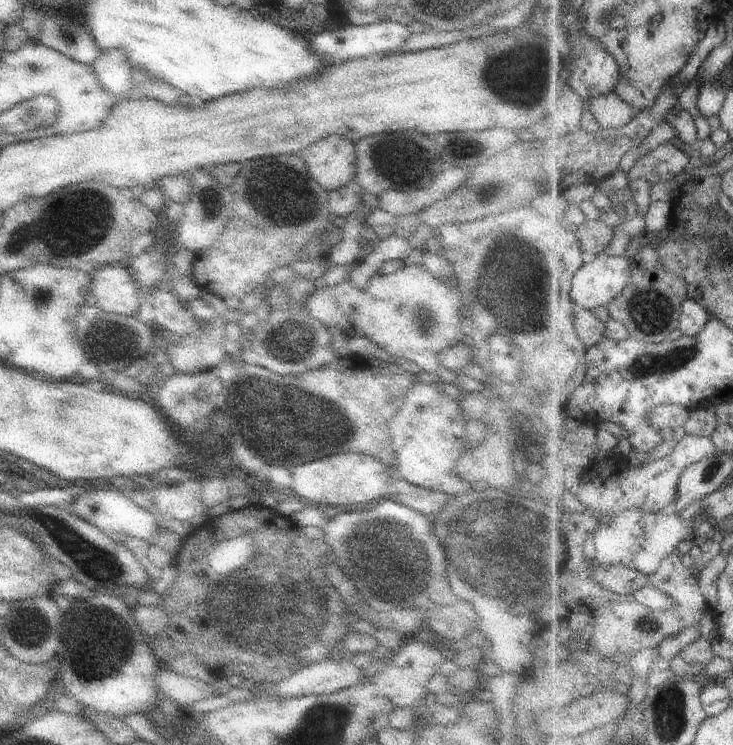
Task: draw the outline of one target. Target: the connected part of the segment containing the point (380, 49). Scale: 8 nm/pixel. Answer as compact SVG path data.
M386 19L366 26L349 24L344 28L336 28L336 30L327 28L318 36L310 36L308 44L312 46L312 52L322 60L354 60L372 55L386 54L386 52L396 52L408 42L408 38L412 36L412 33L409 26Z

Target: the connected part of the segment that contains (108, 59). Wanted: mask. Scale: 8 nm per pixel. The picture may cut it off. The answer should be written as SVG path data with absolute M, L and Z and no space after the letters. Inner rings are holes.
M110 48L108 52L102 53L92 68L108 92L112 92L118 99L128 97L132 88L132 66L120 48Z

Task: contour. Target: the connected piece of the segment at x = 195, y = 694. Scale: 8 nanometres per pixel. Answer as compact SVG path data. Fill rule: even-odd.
M158 670L156 684L160 698L168 698L180 706L190 706L215 696L217 686L196 677L185 677L172 670Z

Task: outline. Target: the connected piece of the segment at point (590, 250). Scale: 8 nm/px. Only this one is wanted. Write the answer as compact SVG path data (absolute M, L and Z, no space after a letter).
M594 215L584 226L575 227L575 231L582 243L582 248L590 258L605 253L606 248L612 244L615 234L613 227Z

